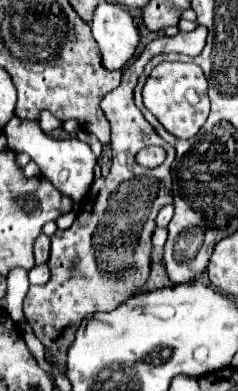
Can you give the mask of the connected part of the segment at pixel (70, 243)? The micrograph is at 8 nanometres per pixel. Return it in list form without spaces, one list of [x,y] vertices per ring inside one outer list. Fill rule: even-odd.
[[[198,25],[194,31],[190,33],[178,33],[176,37],[160,37],[154,39],[152,43],[146,45],[146,49],[142,51],[142,55],[130,65],[126,67],[124,75],[122,75],[122,83],[110,91],[104,99],[102,99],[102,109],[104,115],[108,117],[110,125],[112,125],[112,167],[110,167],[110,175],[100,183],[100,189],[96,193],[94,205],[92,207],[82,207],[82,211],[78,213],[78,217],[74,219],[72,227],[66,231],[56,231],[52,235],[52,249],[50,249],[50,259],[48,259],[48,267],[50,267],[50,281],[46,285],[34,286],[30,285],[28,295],[24,297],[24,315],[34,331],[34,335],[44,343],[44,347],[52,349],[54,359],[56,359],[56,367],[64,373],[64,357],[66,357],[66,349],[72,345],[74,341],[74,333],[80,325],[80,321],[84,317],[90,317],[98,311],[112,311],[116,309],[120,303],[124,303],[128,297],[136,295],[142,285],[148,279],[150,273],[150,253],[152,253],[152,231],[156,229],[156,215],[158,211],[172,203],[172,177],[170,177],[170,165],[174,161],[174,147],[168,145],[154,129],[152,125],[144,119],[144,115],[140,113],[140,109],[134,105],[134,87],[138,77],[144,71],[144,65],[160,53],[184,53],[190,57],[200,55],[200,51],[204,49],[206,43],[206,35],[208,29],[204,29],[202,25]],[[148,145],[164,145],[164,149],[168,151],[166,161],[162,165],[158,165],[156,169],[144,169],[140,167],[134,157],[136,151],[148,147]]]

